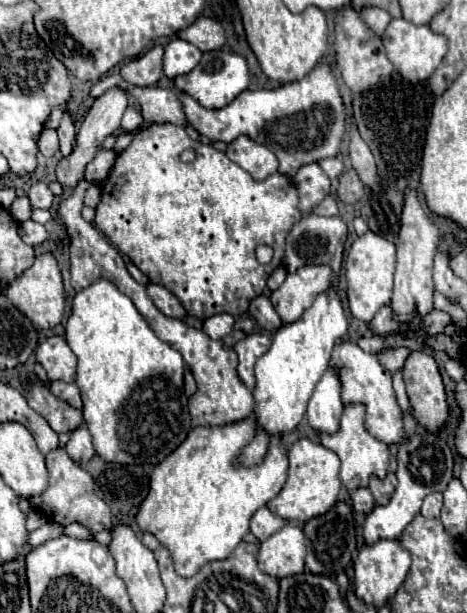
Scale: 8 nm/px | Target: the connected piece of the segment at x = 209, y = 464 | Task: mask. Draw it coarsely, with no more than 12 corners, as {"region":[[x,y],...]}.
{"region":[[259,424],[193,428],[137,512],[179,576],[227,558],[281,492],[287,448]]}

